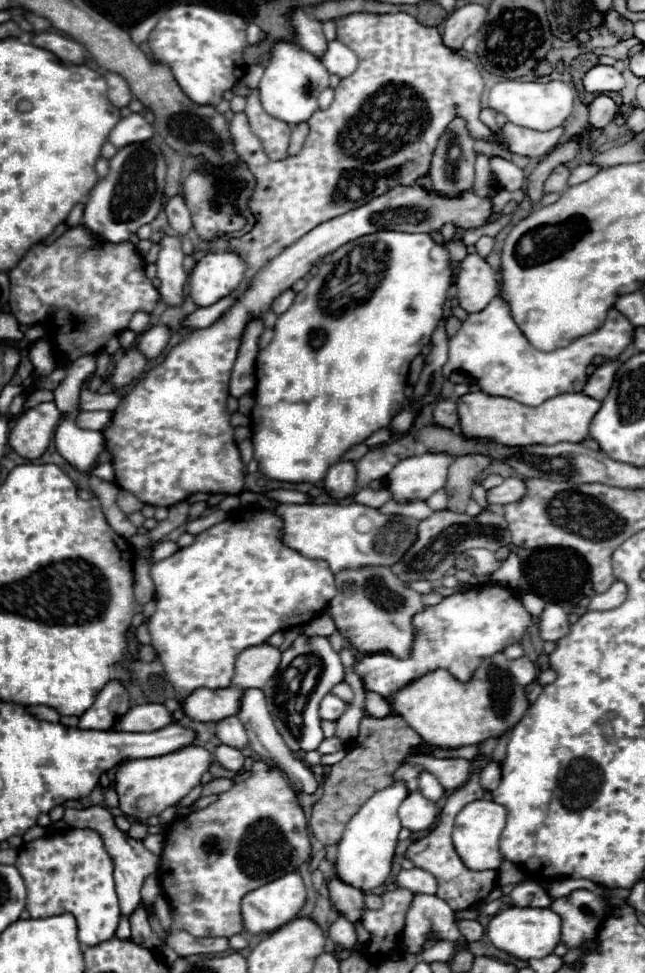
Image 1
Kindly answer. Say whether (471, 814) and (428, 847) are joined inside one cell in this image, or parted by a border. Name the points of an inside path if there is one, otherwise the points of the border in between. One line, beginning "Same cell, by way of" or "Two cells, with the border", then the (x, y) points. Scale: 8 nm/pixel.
Two cells, with the border (484, 798), (468, 803), (456, 815), (452, 841), (458, 857), (460, 857), (462, 863), (468, 869), (472, 871), (497, 870)

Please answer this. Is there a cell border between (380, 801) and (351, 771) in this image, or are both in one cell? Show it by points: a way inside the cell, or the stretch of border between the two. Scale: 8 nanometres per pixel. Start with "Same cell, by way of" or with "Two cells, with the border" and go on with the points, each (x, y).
Two cells, with the border (335, 848), (342, 840), (346, 825), (360, 810), (360, 807), (376, 791), (389, 787), (396, 779)

